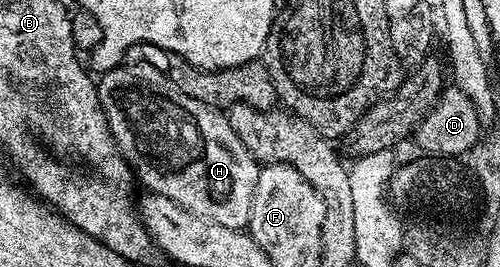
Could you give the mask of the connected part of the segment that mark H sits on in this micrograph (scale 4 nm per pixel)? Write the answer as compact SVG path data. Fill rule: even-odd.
M119 64L113 70L104 73L98 79L97 89L99 91L99 106L103 110L103 117L107 120L107 126L111 130L111 135L115 138L115 144L119 148L120 154L127 160L127 165L131 167L134 177L140 178L144 182L146 189L152 194L160 194L169 200L173 200L181 208L185 208L189 212L193 212L202 218L211 218L217 224L221 224L225 228L233 228L234 230L243 230L249 223L249 212L253 208L253 192L257 188L257 180L259 179L260 163L255 161L255 157L245 148L245 144L241 144L241 140L237 136L237 132L233 132L233 128L229 124L226 113L222 109L214 106L206 106L197 100L193 100L193 96L189 96L185 92L181 92L181 88L176 82L171 81L166 73L163 74L155 66L127 66L128 64Z

